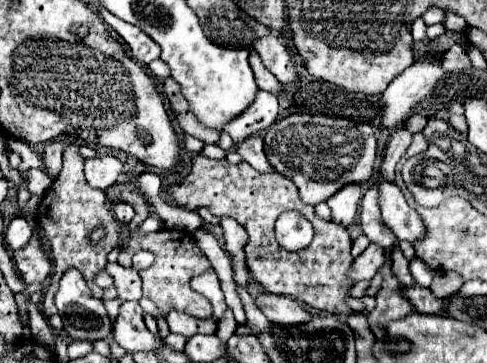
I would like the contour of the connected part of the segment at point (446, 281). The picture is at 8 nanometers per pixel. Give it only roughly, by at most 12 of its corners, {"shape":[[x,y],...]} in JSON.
{"shape":[[439,270],[431,284],[437,298],[459,292],[463,280],[453,272]]}

